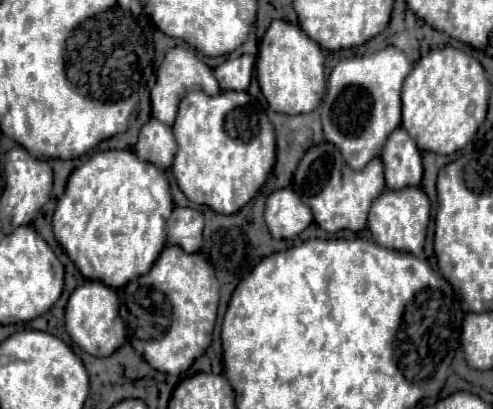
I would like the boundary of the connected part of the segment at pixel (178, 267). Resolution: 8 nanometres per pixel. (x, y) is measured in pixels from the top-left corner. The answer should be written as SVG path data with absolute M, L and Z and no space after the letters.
M167 245L151 271L141 277L139 282L142 286L161 291L173 307L171 327L161 339L141 341L141 355L153 369L167 375L181 375L193 365L197 355L201 357L211 345L219 305L219 283L215 279L215 273L203 255L187 255L181 247Z

